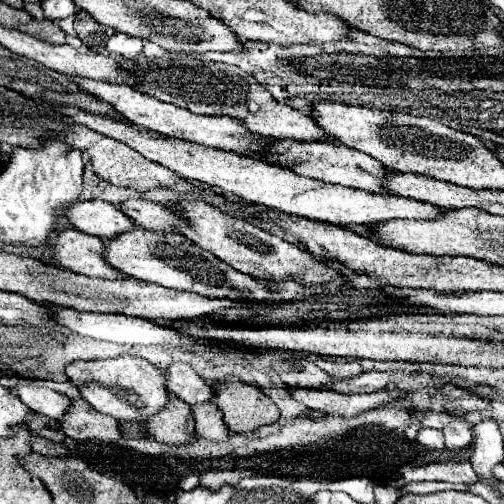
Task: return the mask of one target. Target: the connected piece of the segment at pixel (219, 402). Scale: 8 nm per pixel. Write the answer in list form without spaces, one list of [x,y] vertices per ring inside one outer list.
[[[228,378],[216,386],[216,406],[224,412],[224,422],[234,434],[250,434],[260,426],[280,420],[276,404],[256,386]]]

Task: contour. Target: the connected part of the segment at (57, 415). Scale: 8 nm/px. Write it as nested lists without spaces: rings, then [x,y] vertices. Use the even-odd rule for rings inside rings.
[[[20,386],[14,390],[18,394],[18,398],[36,414],[54,418],[54,420],[62,420],[64,414],[68,412],[70,406],[70,398],[48,390],[48,388],[36,388],[36,386]]]

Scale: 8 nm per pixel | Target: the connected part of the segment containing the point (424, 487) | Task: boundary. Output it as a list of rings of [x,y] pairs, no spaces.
[[[412,482],[405,486],[405,495],[406,494],[428,494],[438,491],[446,490],[456,490],[456,491],[467,491],[467,484],[452,484],[449,482]]]

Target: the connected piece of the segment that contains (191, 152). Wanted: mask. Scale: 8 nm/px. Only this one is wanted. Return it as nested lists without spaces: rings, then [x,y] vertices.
[[[60,106],[56,108],[60,114],[74,118],[78,124],[84,124],[104,136],[110,136],[114,140],[120,140],[140,152],[144,158],[162,164],[164,168],[170,168],[178,176],[194,182],[202,182],[206,186],[220,188],[226,194],[240,196],[244,202],[260,204],[278,212],[310,218],[310,220],[322,220],[322,222],[332,222],[340,226],[352,226],[352,224],[380,224],[384,220],[432,220],[444,216],[442,208],[436,208],[432,204],[424,204],[420,200],[404,200],[402,196],[392,196],[392,194],[370,194],[364,190],[354,190],[354,188],[344,188],[336,184],[326,184],[320,180],[312,180],[306,176],[296,176],[290,168],[278,166],[264,162],[260,158],[250,158],[250,156],[240,156],[234,152],[224,152],[216,148],[204,148],[194,142],[178,140],[178,138],[168,138],[160,136],[154,132],[140,132],[132,128],[130,124],[106,118],[106,116],[94,116],[88,114],[80,108],[74,106]]]

